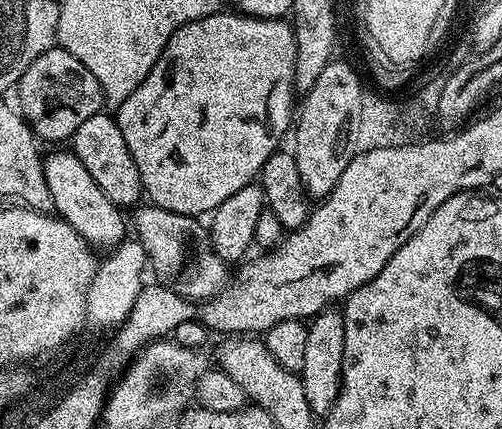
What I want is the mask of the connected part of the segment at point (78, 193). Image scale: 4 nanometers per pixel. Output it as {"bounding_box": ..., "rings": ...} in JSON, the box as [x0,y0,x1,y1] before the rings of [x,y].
{"bounding_box":[43,148,129,248],"rings":[[[55,148],[51,155],[46,155],[43,158],[43,171],[45,172],[45,184],[49,184],[49,196],[51,197],[51,204],[54,213],[60,218],[64,218],[67,223],[73,227],[73,229],[78,232],[79,235],[85,239],[86,242],[90,244],[93,248],[100,248],[99,246],[107,246],[106,248],[114,248],[119,245],[120,242],[124,241],[129,234],[129,226],[123,223],[124,211],[117,204],[113,204],[113,200],[109,200],[109,196],[105,196],[105,192],[101,192],[101,188],[97,188],[97,180],[93,180],[93,176],[89,176],[89,171],[85,169],[85,164],[81,164],[81,160],[77,160],[77,156],[70,149],[64,148],[64,150],[57,150],[61,148]]]}

